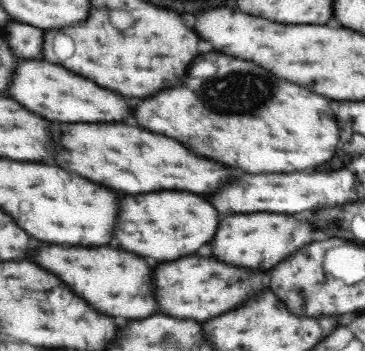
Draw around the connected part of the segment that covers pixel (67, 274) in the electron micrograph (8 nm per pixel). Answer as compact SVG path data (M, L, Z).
M39 245L29 257L33 263L49 269L57 275L77 297L85 299L93 309L113 317L141 319L155 313L155 303L151 295L139 295L139 285L151 279L151 267L145 259L131 253L111 249L111 247L61 247L61 245Z

